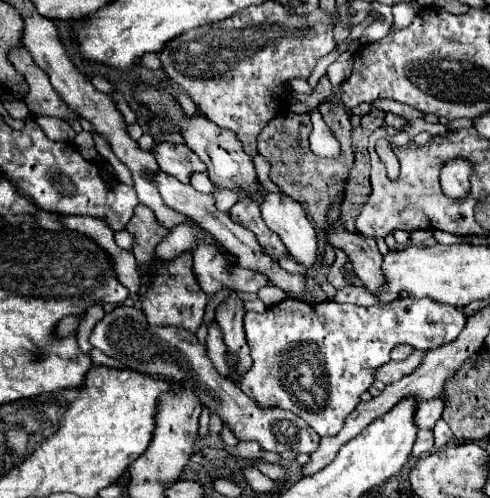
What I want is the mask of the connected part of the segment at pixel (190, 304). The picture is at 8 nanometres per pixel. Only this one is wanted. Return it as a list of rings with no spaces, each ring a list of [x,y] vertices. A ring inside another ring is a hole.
[[[186,253],[170,263],[156,263],[152,269],[152,289],[140,299],[142,311],[150,325],[158,327],[182,327],[192,335],[198,333],[206,307],[206,293],[202,291],[194,271],[192,271],[192,255]]]

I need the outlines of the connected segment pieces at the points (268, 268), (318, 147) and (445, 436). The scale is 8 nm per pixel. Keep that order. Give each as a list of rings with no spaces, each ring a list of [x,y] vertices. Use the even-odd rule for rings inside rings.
[[[164,171],[148,173],[148,179],[158,187],[158,191],[160,191],[160,195],[162,195],[164,203],[166,203],[170,209],[174,209],[174,211],[178,211],[178,213],[182,213],[182,215],[194,219],[204,231],[208,231],[208,233],[210,233],[216,241],[220,241],[230,253],[236,255],[240,267],[246,267],[246,269],[252,269],[252,271],[258,271],[258,273],[268,275],[270,285],[276,285],[276,287],[280,287],[282,291],[292,291],[294,297],[298,297],[298,295],[302,295],[302,293],[306,291],[306,283],[304,283],[306,279],[304,279],[302,275],[286,273],[282,267],[278,267],[278,263],[274,263],[274,261],[262,251],[262,247],[258,245],[258,241],[256,241],[256,237],[252,235],[252,231],[248,231],[248,229],[240,227],[238,223],[234,223],[228,213],[218,213],[218,211],[216,211],[212,195],[204,195],[204,193],[196,191],[190,183],[180,183],[178,179],[174,179],[172,175],[166,175]]]
[[[317,108],[310,111],[310,119],[314,125],[312,134],[309,137],[311,151],[322,158],[338,157],[341,152],[340,143],[324,122],[322,115]]]
[[[440,419],[436,425],[434,425],[434,437],[436,437],[436,449],[442,449],[446,447],[450,441],[452,441],[452,429],[448,427],[448,423],[444,419]]]

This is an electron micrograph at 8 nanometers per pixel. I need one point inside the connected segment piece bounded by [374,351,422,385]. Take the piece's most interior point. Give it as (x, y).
(391, 372)

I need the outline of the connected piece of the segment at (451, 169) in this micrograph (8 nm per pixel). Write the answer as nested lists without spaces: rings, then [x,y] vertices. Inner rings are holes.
[[[448,161],[442,173],[442,191],[452,199],[462,199],[468,195],[470,165],[466,161]]]

